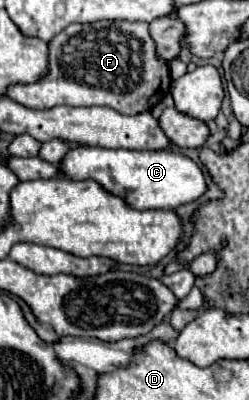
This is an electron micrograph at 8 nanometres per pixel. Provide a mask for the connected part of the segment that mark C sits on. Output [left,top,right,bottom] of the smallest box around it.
[59,146,207,210]

